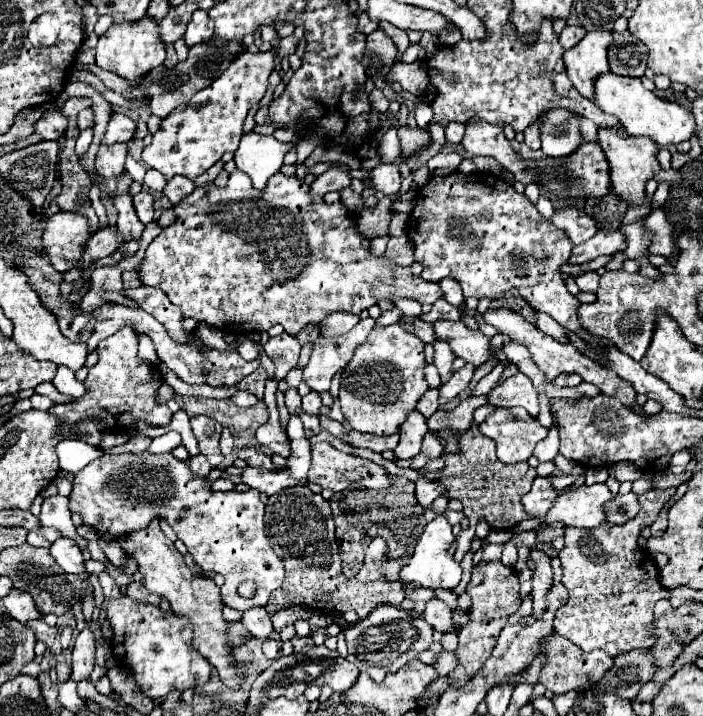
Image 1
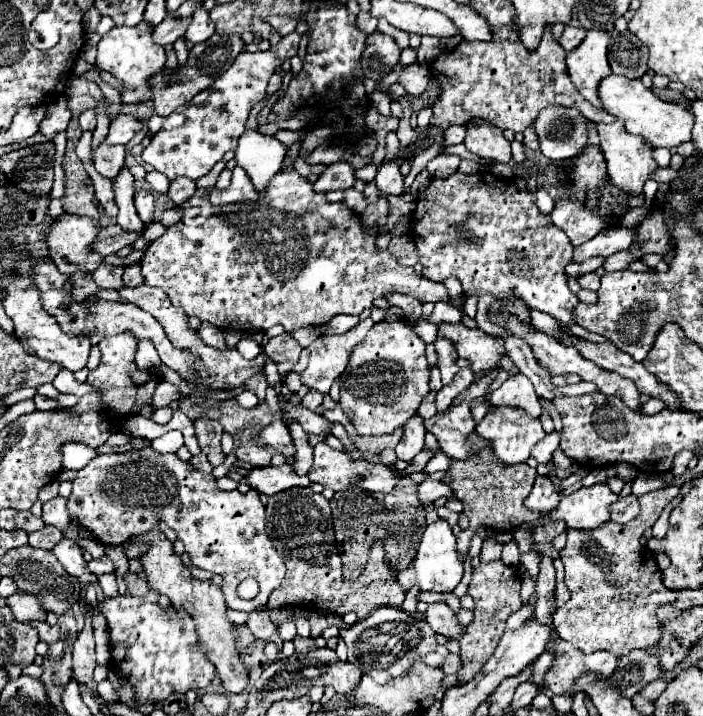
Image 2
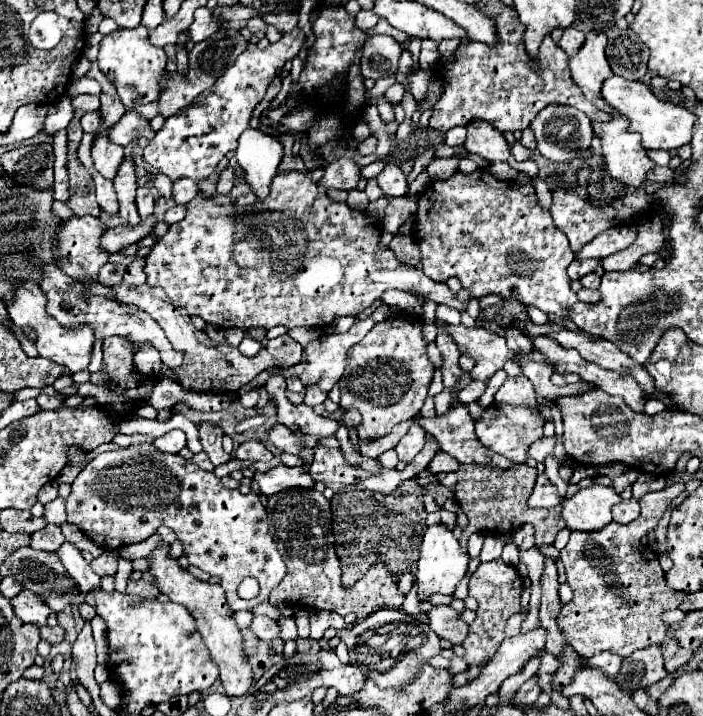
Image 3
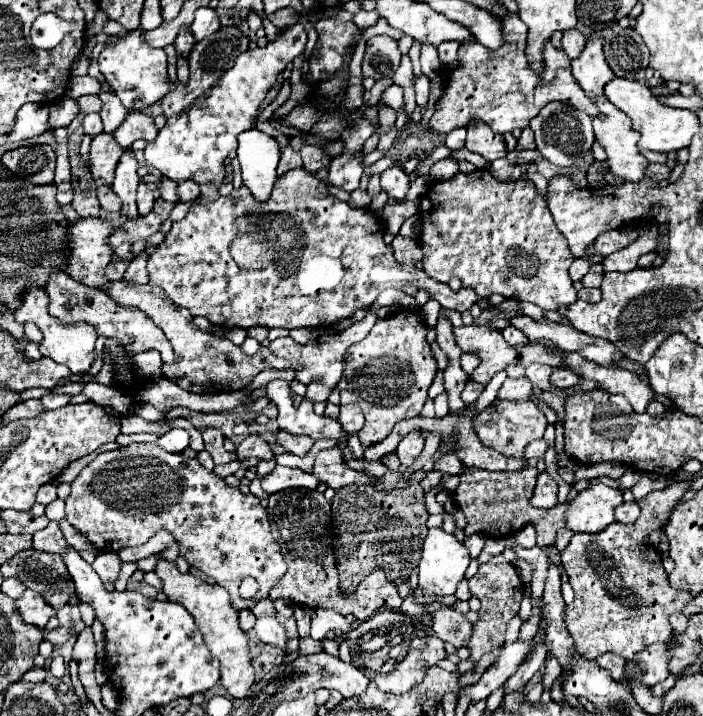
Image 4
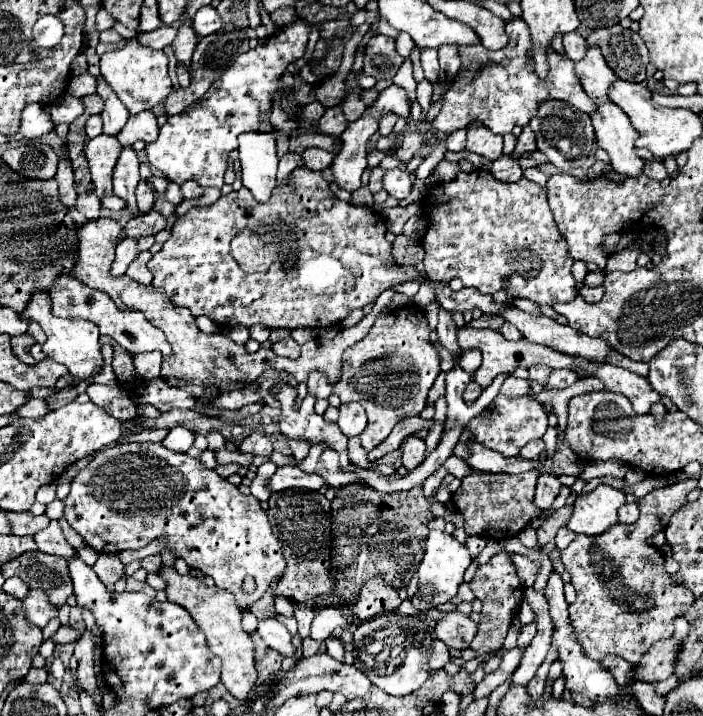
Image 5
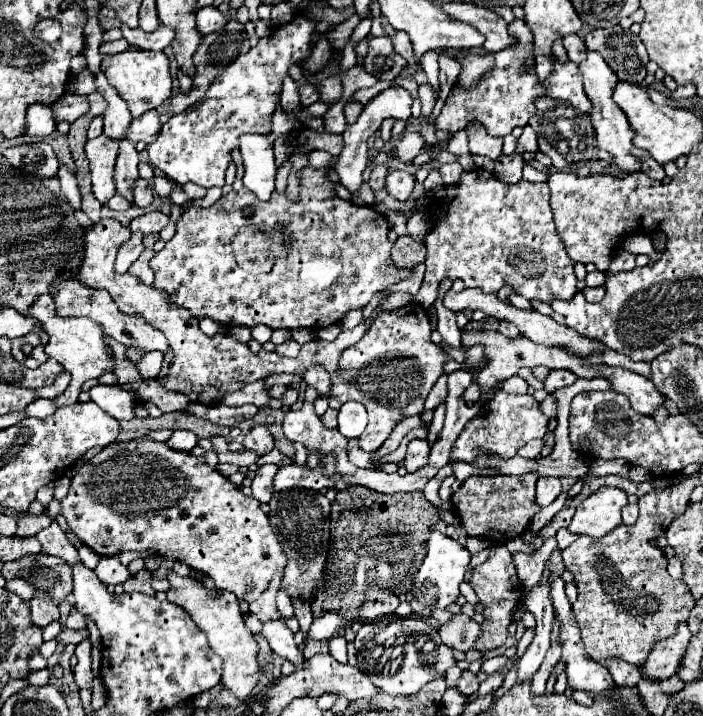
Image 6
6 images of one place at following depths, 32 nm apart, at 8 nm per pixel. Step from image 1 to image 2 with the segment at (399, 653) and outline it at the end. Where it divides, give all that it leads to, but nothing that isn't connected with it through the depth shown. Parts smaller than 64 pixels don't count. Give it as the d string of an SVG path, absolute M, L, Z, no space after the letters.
M376 608L368 618L352 624L350 628L340 628L340 636L348 646L348 662L354 662L378 684L386 684L390 678L396 678L424 654L432 652L436 646L434 630L426 620L414 618L402 608Z

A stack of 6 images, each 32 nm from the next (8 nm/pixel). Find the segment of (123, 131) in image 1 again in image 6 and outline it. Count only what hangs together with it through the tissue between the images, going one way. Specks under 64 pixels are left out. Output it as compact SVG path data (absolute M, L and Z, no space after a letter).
M148 110L140 118L134 118L130 122L130 126L128 126L126 134L124 134L124 140L128 140L128 142L142 140L142 142L150 144L150 142L154 142L158 138L160 128L162 126L158 122L158 112L156 110Z

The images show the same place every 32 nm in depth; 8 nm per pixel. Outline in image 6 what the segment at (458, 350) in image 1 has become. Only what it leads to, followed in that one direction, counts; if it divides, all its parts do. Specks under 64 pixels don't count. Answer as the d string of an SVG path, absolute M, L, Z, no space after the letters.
M462 330L462 348L468 350L468 348L472 348L476 344L480 344L484 348L484 366L476 372L476 382L482 386L482 394L486 394L496 382L504 382L506 378L514 376L518 372L518 368L522 368L522 366L526 366L526 368L546 366L550 370L554 370L554 368L566 368L566 370L572 370L578 378L596 378L596 376L600 376L598 366L600 364L608 364L608 366L620 366L620 368L626 368L626 370L632 370L632 372L636 372L640 376L650 378L650 364L648 362L634 362L626 354L614 352L610 348L608 348L608 352L604 352L604 356L594 356L592 360L588 360L588 358L572 356L570 352L564 352L562 348L532 344L526 336L518 336L518 338L510 340L504 334L492 332L492 330L480 330L480 332Z

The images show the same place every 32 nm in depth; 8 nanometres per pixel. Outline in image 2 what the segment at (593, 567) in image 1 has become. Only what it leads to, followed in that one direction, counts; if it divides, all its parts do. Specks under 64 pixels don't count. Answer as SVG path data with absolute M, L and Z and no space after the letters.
M668 486L640 496L640 514L624 526L608 522L588 532L566 530L568 542L560 550L560 560L564 562L564 582L570 590L570 600L556 610L554 630L584 654L606 650L614 656L624 656L636 648L658 644L660 628L656 608L664 602L672 604L676 596L664 588L654 554L640 546L640 538L646 528L654 526L664 506L672 502L678 492L680 486Z

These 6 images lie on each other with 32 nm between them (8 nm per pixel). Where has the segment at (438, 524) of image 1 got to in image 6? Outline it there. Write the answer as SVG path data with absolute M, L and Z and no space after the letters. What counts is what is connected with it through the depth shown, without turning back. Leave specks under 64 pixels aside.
M432 530L430 538L426 542L426 556L414 576L412 588L404 594L404 600L408 600L414 608L414 612L420 616L428 616L430 610L434 610L434 608L446 608L448 604L452 604L456 600L458 586L464 580L468 564L470 564L470 552L464 546L460 546L454 538L450 538L438 530Z

